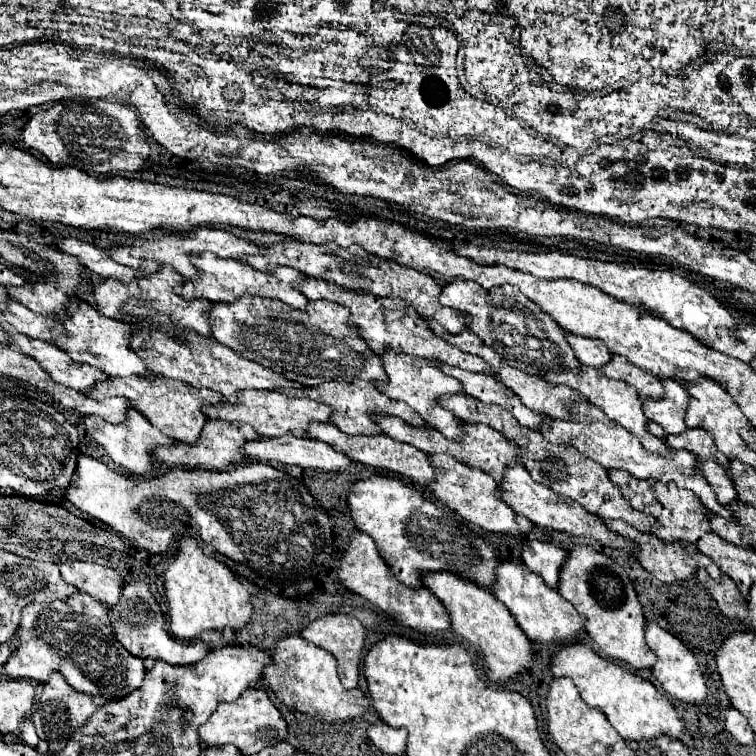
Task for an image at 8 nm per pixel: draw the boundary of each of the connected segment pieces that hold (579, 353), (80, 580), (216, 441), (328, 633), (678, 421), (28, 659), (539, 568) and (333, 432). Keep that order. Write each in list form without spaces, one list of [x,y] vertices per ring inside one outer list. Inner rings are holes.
[[[565,333],[565,339],[573,347],[577,361],[583,365],[591,365],[591,367],[601,369],[607,363],[607,359],[611,359],[611,353],[607,351],[607,347],[603,347],[603,343],[599,343],[597,339],[577,337],[571,333]]]
[[[65,561],[59,563],[59,571],[67,583],[79,587],[79,591],[91,595],[107,607],[113,607],[119,601],[125,585],[123,577],[117,571],[101,567],[97,563]]]
[[[207,419],[199,441],[197,443],[175,443],[169,447],[153,447],[149,453],[163,465],[167,467],[195,467],[195,465],[203,465],[207,469],[227,469],[233,465],[239,465],[245,461],[245,457],[241,455],[239,447],[243,447],[245,441],[257,439],[259,435],[255,435],[255,431],[251,427],[247,427],[245,423],[235,423],[235,421],[223,421],[223,419]]]
[[[333,613],[321,619],[315,619],[313,623],[309,623],[303,631],[301,637],[323,647],[325,651],[329,651],[335,659],[337,659],[337,671],[339,671],[339,679],[343,683],[345,689],[355,689],[357,687],[357,671],[363,659],[363,643],[365,643],[365,629],[363,625],[353,616],[345,613]]]
[[[661,379],[665,395],[661,399],[645,399],[643,411],[647,419],[659,423],[667,433],[683,433],[687,427],[683,423],[683,409],[687,407],[687,393],[677,395],[675,391],[683,391],[683,385],[673,379]]]
[[[63,601],[31,603],[23,609],[23,619],[17,629],[21,647],[11,653],[5,663],[5,673],[11,679],[33,679],[45,683],[51,671],[59,671],[71,687],[81,693],[99,695],[103,699],[123,699],[141,687],[145,677],[143,659],[131,655],[119,645],[111,625],[95,617],[71,611]]]
[[[525,541],[521,549],[523,563],[537,575],[543,577],[543,581],[549,587],[557,587],[559,581],[559,567],[565,561],[565,551],[559,549],[553,543],[547,541]]]
[[[309,423],[307,427],[307,437],[309,439],[317,439],[317,441],[325,441],[329,443],[335,451],[347,455],[353,461],[359,461],[363,465],[371,465],[377,469],[385,469],[385,471],[393,471],[399,473],[403,477],[409,477],[413,483],[425,485],[433,481],[433,467],[427,461],[427,455],[411,445],[399,443],[387,435],[347,435],[343,431],[339,431],[333,423]]]

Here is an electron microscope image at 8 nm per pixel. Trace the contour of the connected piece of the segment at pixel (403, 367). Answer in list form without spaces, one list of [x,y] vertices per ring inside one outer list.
[[[385,351],[379,355],[379,359],[387,373],[385,383],[377,381],[379,391],[383,391],[385,395],[391,395],[393,399],[403,399],[427,423],[427,427],[437,429],[445,437],[453,439],[453,437],[463,435],[457,417],[451,415],[451,411],[445,411],[443,407],[439,407],[439,403],[437,403],[437,397],[443,393],[463,393],[463,387],[459,387],[457,379],[443,375],[443,371],[429,365],[427,359],[419,359],[419,357],[411,357],[411,355],[403,355],[403,353],[395,353],[395,351]]]

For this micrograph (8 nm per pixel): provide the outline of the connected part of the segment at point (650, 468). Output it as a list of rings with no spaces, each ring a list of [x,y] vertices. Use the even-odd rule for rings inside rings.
[[[573,401],[573,405],[569,405],[571,409],[571,419],[547,419],[541,427],[539,433],[545,439],[551,439],[551,443],[571,443],[577,451],[581,451],[583,455],[587,455],[589,459],[601,463],[605,469],[623,469],[639,479],[659,479],[663,483],[677,483],[679,487],[687,487],[691,489],[701,503],[711,509],[713,513],[721,515],[721,517],[733,517],[717,499],[715,493],[711,491],[711,485],[703,479],[703,475],[699,475],[699,471],[695,471],[695,457],[691,457],[689,451],[677,451],[673,449],[671,455],[661,455],[661,453],[651,453],[647,451],[639,439],[635,439],[635,435],[631,435],[629,431],[623,431],[623,427],[609,423],[605,415],[599,415],[599,411],[593,411],[591,405],[587,403],[579,403]]]

